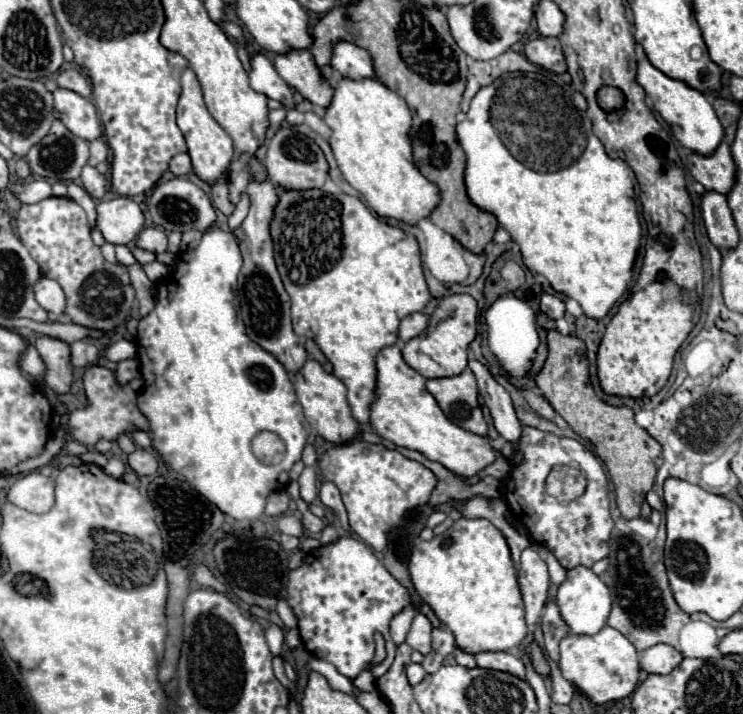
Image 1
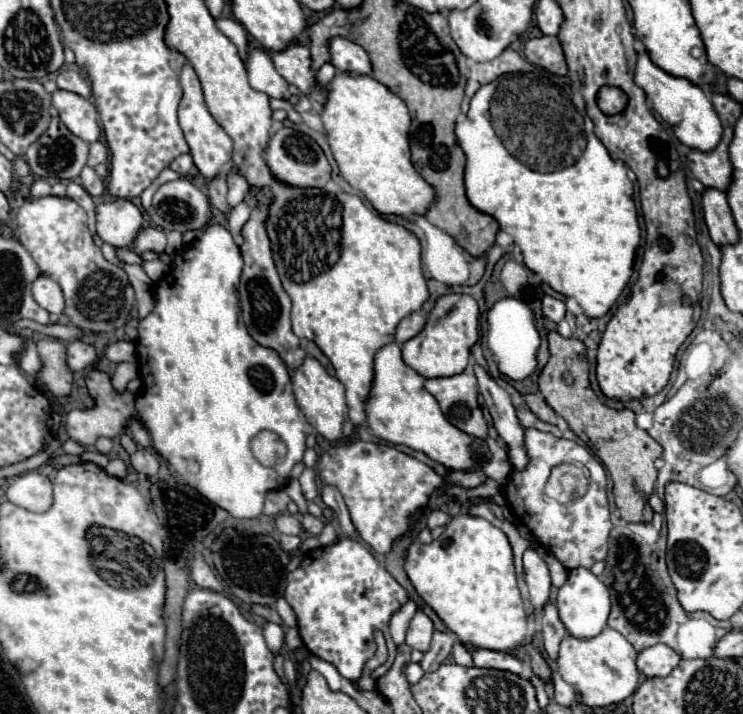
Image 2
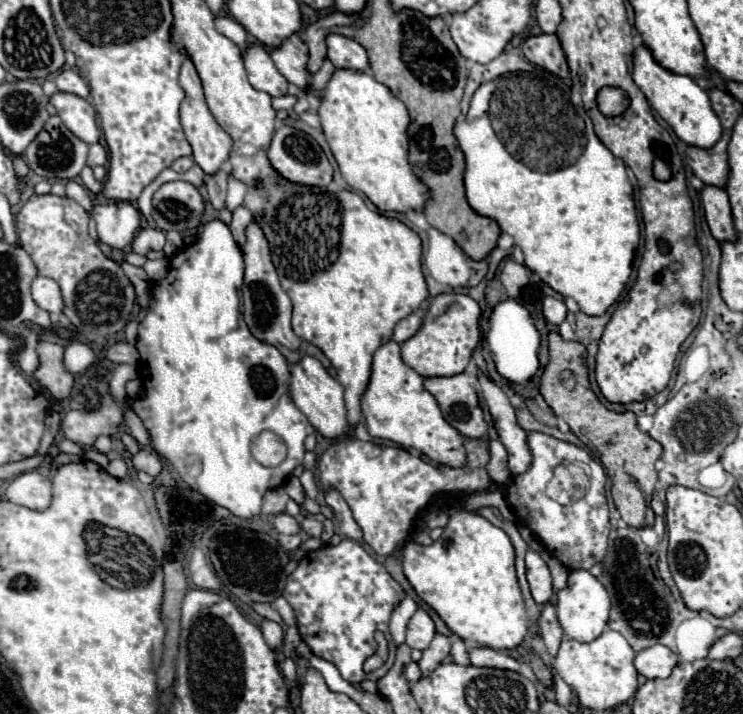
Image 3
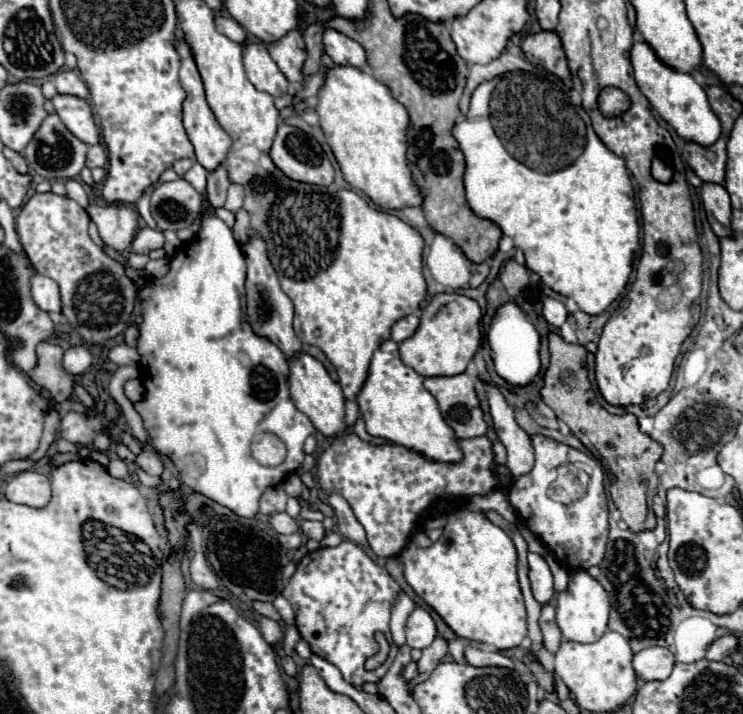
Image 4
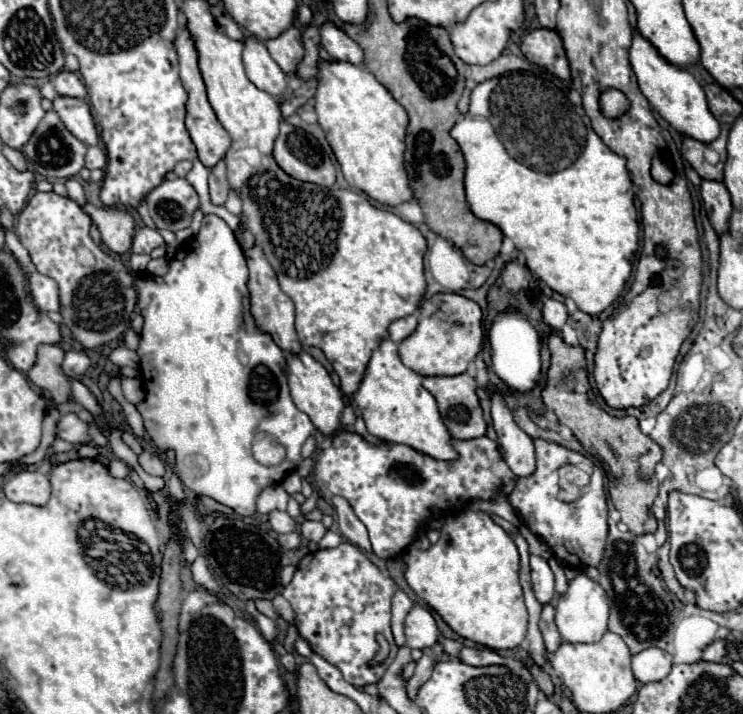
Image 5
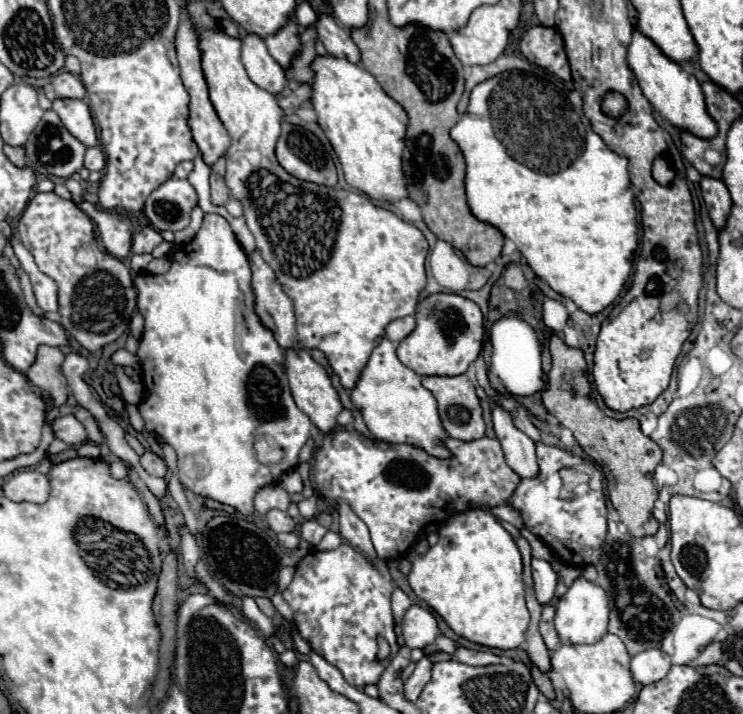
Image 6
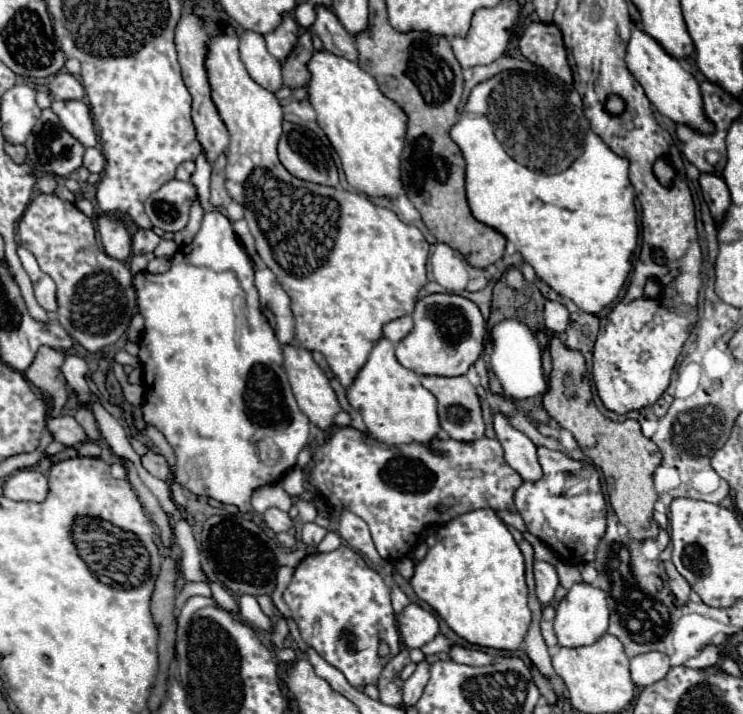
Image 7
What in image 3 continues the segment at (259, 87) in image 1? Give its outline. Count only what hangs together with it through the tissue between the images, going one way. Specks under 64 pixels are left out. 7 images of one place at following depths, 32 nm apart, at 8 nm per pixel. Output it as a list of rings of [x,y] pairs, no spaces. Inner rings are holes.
[[[250,46],[244,54],[244,66],[248,72],[248,80],[256,90],[262,90],[272,98],[288,94],[288,82],[276,70],[264,46]]]

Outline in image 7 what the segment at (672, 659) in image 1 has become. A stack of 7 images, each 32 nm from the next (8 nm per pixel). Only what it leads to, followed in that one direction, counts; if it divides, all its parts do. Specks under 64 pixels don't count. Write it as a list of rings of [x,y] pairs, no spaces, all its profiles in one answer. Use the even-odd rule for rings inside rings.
[[[646,652],[634,656],[630,660],[630,674],[632,682],[640,688],[646,688],[658,680],[662,680],[670,670],[670,658],[662,652]]]

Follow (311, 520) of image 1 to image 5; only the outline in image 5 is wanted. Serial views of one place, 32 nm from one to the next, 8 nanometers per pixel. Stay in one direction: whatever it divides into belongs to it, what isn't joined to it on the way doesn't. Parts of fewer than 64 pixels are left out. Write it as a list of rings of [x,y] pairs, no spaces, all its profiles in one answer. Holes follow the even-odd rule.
[[[304,520],[304,522],[300,524],[300,534],[302,534],[306,540],[320,542],[322,536],[326,534],[326,528],[322,526],[322,522],[310,522],[310,520]]]

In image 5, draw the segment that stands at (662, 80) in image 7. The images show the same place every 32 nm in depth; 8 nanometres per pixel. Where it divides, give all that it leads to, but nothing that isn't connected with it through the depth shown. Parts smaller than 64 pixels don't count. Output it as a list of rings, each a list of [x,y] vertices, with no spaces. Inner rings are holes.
[[[636,36],[630,46],[630,66],[636,74],[642,94],[672,128],[676,128],[682,136],[700,140],[702,144],[710,144],[712,140],[716,140],[716,136],[720,134],[720,122],[712,116],[706,102],[706,94],[690,72],[666,62],[656,52],[656,48],[642,36]]]

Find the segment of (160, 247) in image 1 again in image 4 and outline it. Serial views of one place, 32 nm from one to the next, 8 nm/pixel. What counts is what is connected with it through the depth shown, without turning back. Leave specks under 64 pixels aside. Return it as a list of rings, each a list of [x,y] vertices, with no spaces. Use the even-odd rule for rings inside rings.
[[[140,228],[134,242],[132,242],[132,250],[136,254],[148,254],[150,250],[162,248],[164,246],[164,234],[160,230],[152,230],[152,228]]]

